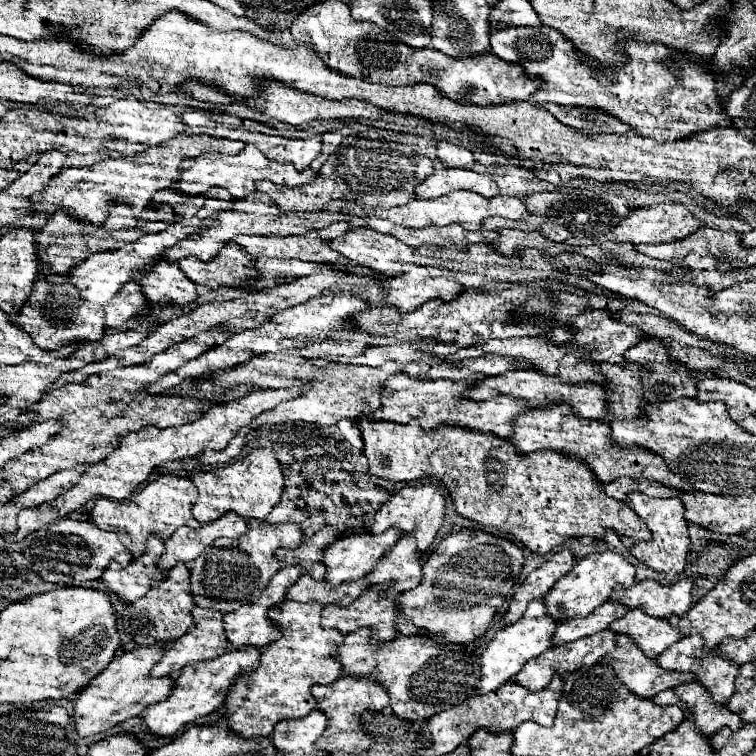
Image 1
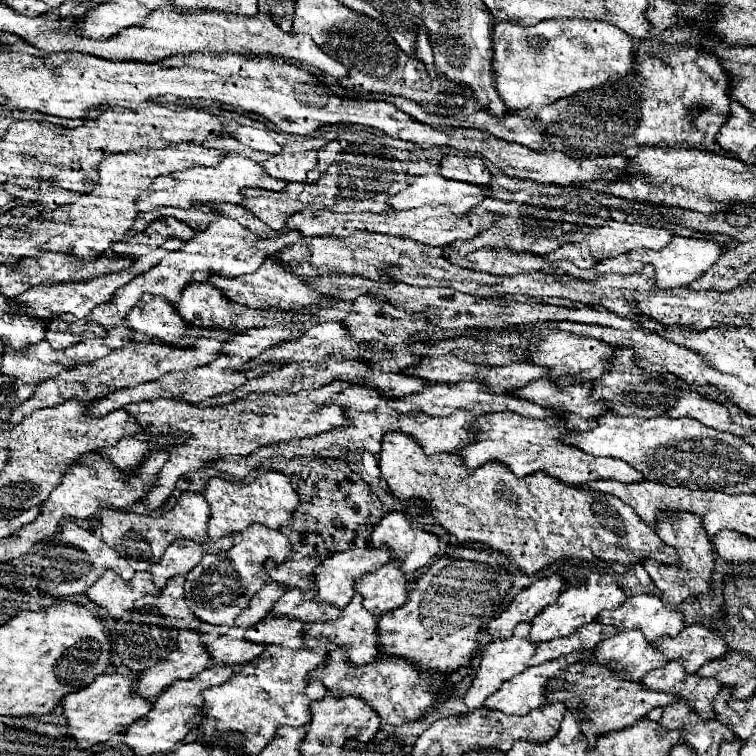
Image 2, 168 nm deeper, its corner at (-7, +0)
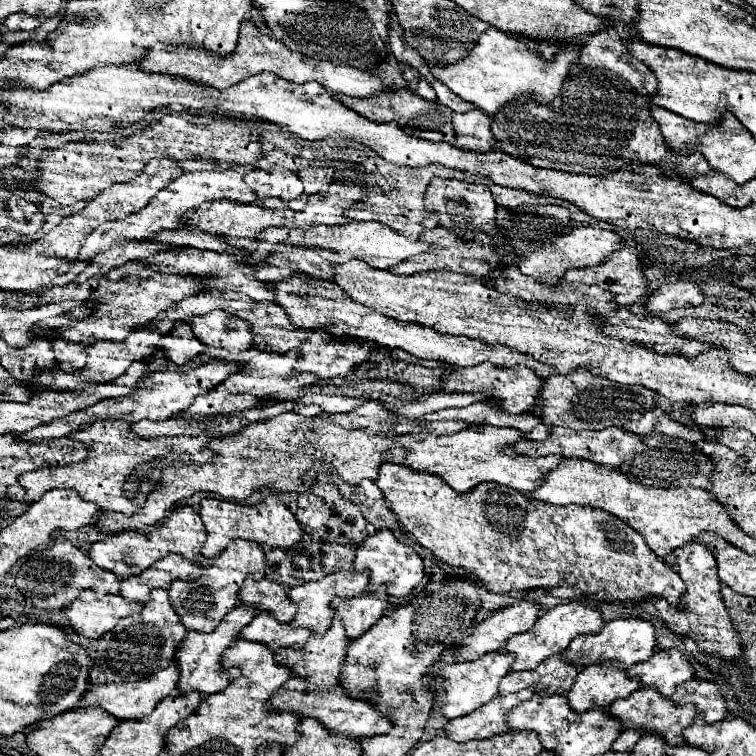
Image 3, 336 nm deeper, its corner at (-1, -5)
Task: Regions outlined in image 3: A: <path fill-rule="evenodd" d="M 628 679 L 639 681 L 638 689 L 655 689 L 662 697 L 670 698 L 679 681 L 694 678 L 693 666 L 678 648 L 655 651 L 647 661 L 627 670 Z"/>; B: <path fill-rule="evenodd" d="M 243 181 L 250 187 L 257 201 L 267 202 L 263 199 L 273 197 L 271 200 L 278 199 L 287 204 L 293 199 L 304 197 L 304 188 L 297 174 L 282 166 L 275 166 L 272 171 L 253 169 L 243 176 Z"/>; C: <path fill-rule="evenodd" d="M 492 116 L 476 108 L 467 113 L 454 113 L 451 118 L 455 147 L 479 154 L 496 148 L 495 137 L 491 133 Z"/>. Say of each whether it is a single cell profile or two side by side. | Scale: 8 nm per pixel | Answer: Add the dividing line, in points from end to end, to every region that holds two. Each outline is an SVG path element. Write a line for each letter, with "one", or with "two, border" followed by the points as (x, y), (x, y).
A: one
B: one
C: one

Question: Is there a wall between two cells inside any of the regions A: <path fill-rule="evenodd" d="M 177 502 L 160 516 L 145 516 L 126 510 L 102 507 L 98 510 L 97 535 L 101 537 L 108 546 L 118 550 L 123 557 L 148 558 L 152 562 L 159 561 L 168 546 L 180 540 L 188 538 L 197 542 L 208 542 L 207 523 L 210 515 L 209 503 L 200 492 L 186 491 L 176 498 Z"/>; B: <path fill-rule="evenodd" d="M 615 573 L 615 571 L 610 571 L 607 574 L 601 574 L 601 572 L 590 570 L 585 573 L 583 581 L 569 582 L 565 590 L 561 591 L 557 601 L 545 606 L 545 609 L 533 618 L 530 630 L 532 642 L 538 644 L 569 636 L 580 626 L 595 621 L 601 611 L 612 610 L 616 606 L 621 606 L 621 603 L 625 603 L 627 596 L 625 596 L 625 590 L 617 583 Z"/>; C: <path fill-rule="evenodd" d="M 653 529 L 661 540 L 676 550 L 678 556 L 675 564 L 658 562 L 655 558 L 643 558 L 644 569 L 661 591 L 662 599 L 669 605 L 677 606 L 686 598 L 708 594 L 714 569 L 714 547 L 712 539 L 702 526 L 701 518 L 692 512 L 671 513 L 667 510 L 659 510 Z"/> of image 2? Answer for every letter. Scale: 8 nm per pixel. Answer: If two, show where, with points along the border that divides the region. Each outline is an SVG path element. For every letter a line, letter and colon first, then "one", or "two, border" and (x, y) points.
A: one
B: one
C: one

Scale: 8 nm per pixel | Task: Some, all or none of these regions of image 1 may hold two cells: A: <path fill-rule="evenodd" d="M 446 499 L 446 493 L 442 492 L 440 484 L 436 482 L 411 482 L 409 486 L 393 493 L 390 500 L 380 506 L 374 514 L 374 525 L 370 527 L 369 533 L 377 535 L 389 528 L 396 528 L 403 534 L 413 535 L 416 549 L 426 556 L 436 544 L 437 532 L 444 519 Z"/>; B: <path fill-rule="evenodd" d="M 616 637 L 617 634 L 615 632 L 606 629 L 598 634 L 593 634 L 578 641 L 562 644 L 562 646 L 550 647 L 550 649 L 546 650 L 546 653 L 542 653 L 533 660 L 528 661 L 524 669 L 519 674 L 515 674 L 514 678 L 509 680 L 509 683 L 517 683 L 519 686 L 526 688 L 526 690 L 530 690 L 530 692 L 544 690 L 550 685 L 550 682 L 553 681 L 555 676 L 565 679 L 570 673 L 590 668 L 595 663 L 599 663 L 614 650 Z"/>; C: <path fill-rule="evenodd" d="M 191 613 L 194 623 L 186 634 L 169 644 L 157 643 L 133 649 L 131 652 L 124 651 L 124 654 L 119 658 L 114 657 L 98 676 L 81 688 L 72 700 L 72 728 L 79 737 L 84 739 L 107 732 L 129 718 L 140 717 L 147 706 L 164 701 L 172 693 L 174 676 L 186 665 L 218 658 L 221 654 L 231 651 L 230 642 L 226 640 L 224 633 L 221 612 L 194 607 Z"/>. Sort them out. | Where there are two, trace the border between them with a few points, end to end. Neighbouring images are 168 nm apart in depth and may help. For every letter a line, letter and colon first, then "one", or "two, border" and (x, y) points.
A: one
B: one
C: two, border (168, 644), (160, 659), (149, 672), (154, 677), (173, 677)

